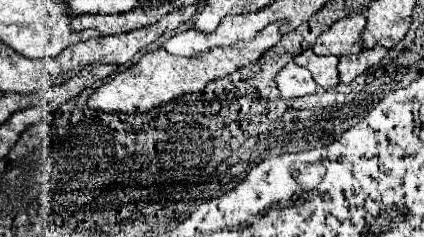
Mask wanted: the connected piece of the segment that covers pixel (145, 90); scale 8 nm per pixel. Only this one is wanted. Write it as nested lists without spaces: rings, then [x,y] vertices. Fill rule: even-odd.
[[[276,22],[268,24],[262,28],[252,40],[248,42],[236,42],[232,46],[220,46],[220,48],[210,48],[206,54],[196,56],[196,58],[182,58],[182,56],[172,56],[166,50],[154,50],[150,54],[144,54],[134,66],[122,70],[120,74],[112,76],[110,82],[102,84],[90,98],[88,106],[98,110],[98,112],[118,112],[118,114],[136,114],[136,112],[148,112],[164,102],[170,102],[182,94],[188,92],[200,92],[206,88],[208,82],[224,78],[238,68],[256,62],[268,48],[272,48],[278,40],[278,26]]]

